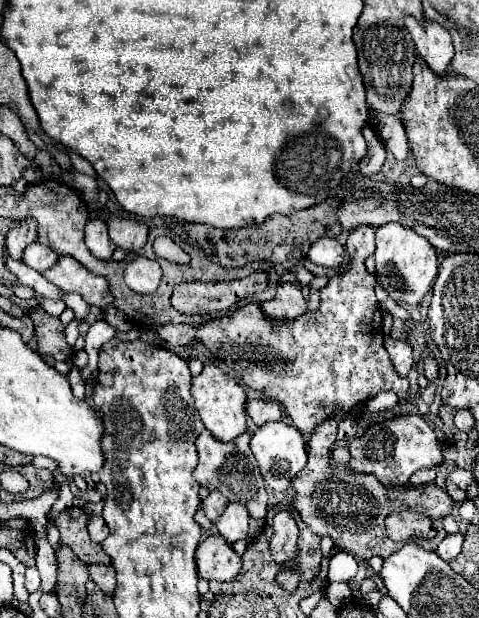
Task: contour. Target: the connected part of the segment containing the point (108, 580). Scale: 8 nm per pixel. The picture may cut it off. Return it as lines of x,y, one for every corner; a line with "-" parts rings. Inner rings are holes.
90,565
90,577
94,579
94,583
106,593
112,595
114,587
116,587
116,573
112,565

